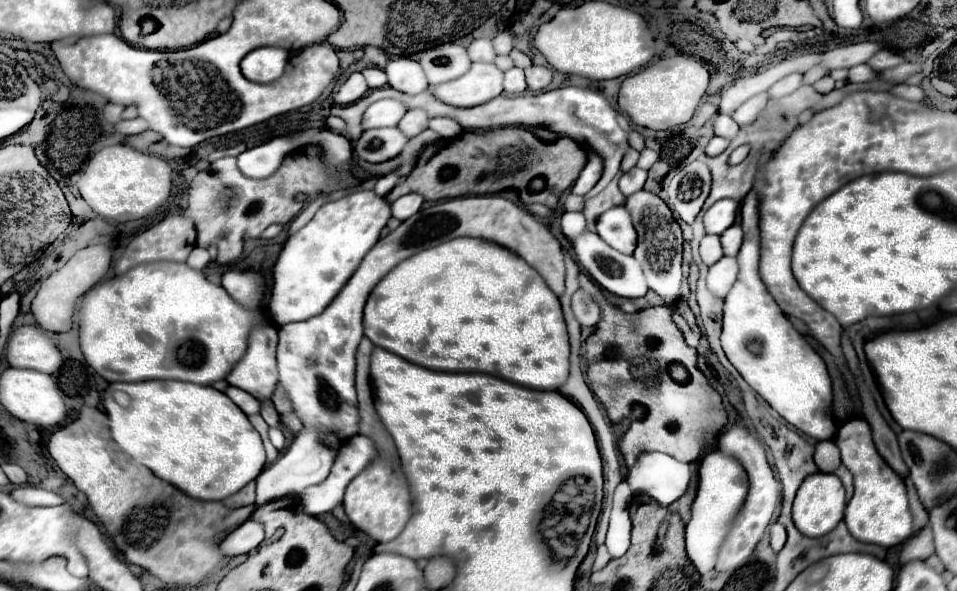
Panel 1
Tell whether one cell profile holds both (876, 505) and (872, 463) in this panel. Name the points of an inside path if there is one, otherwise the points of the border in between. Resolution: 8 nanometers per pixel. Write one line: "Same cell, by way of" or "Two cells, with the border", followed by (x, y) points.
Same cell, by way of (877, 500)

